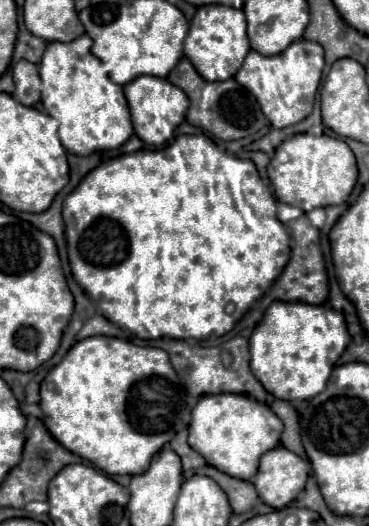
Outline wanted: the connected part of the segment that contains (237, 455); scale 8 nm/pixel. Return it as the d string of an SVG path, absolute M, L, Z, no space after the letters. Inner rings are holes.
M204 395L192 409L188 445L218 471L242 481L250 481L258 471L258 459L264 455L264 451L280 445L282 429L284 425L276 413L266 403L260 403L248 395Z

